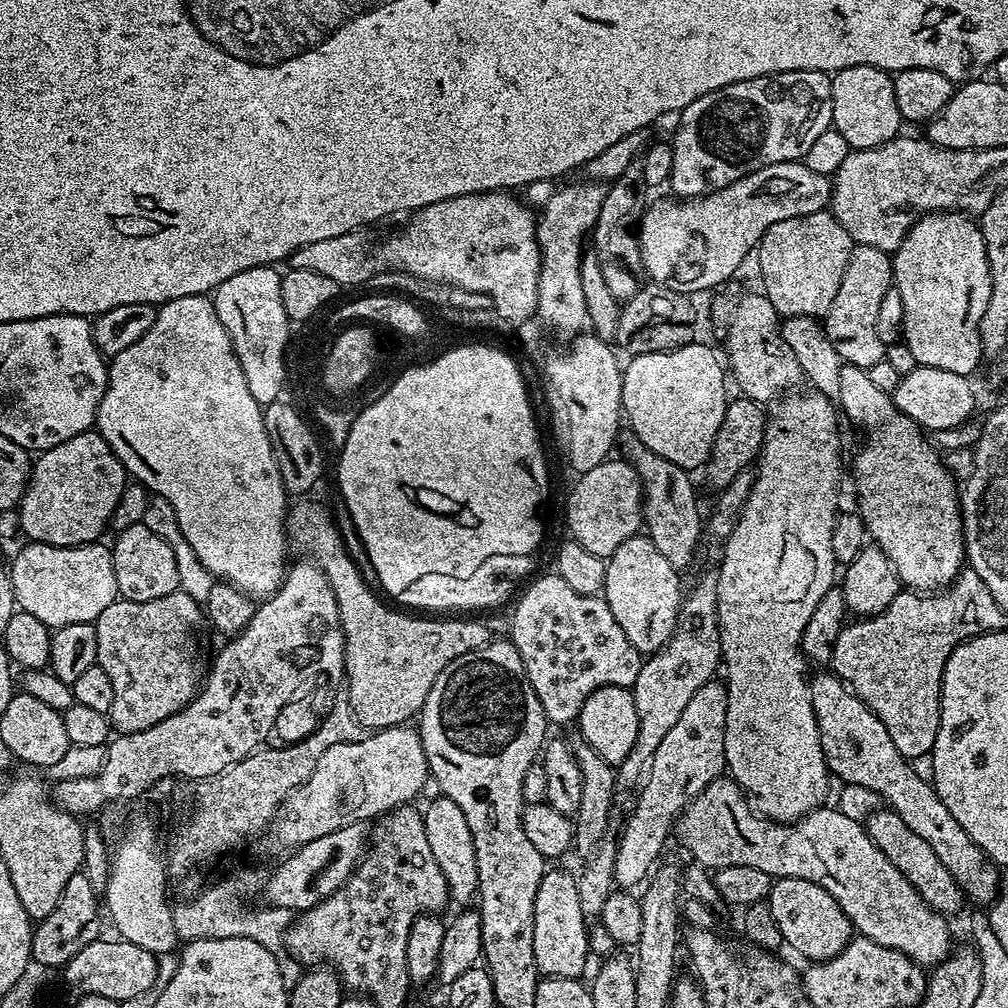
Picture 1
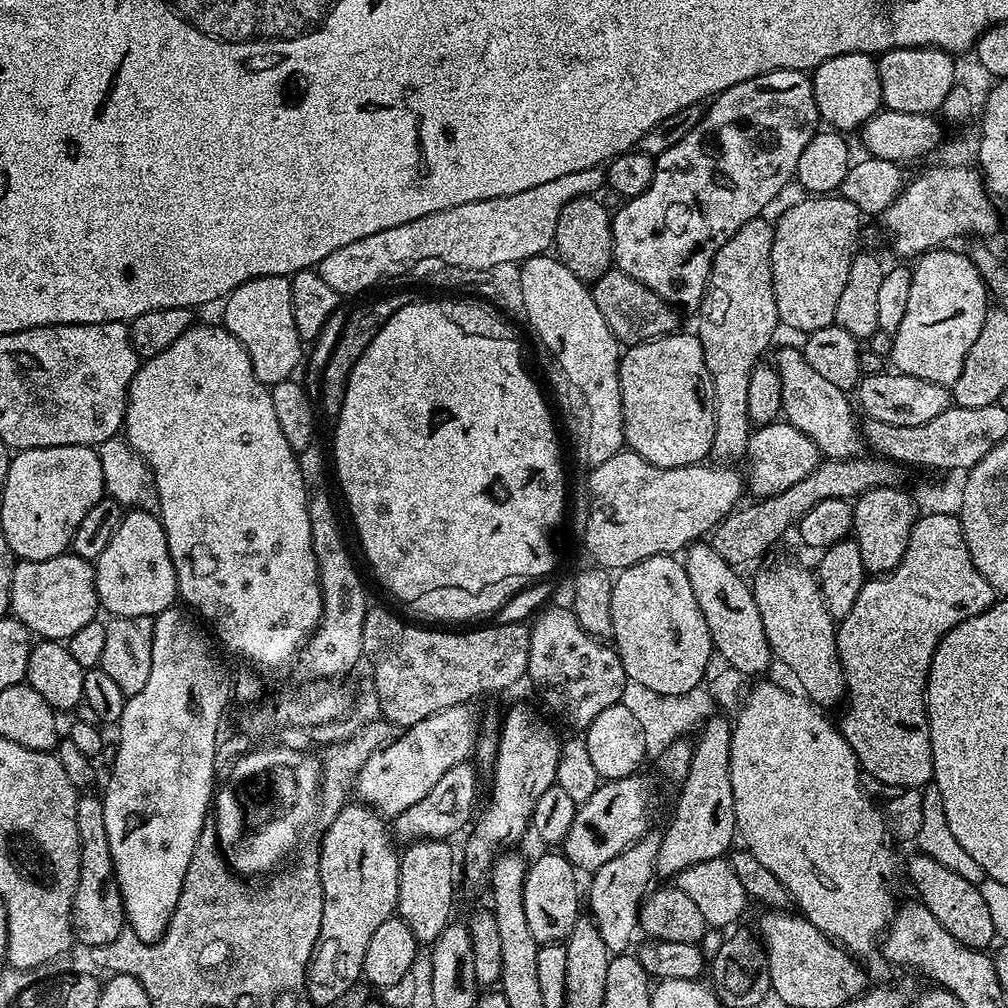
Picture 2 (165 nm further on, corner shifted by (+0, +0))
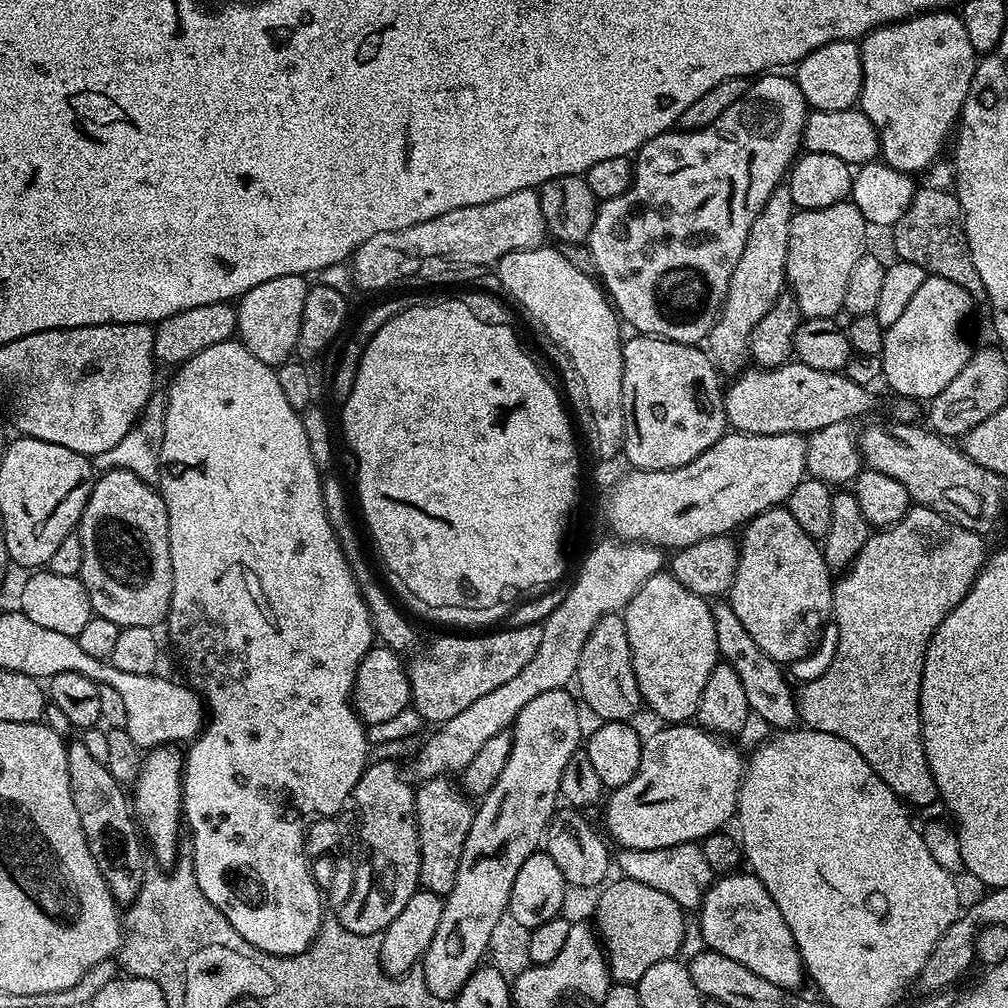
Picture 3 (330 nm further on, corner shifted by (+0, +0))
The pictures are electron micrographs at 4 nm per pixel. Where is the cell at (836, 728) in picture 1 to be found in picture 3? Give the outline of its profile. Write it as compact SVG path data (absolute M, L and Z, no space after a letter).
M777 506L766 510L760 516L755 516L753 520L743 525L742 533L744 537L739 537L740 557L738 558L738 570L734 574L734 582L732 588L726 594L727 603L732 605L734 614L738 614L738 622L742 622L742 626L746 626L746 634L750 634L750 638L754 638L754 642L758 642L758 646L762 646L762 650L766 650L766 654L770 654L770 658L774 658L777 664L787 666L795 660L804 660L812 652L812 647L820 640L820 631L824 628L824 623L829 623L832 607L832 593L834 591L834 576L830 571L828 563L824 560L824 553L821 545L810 534L806 534L806 530L802 530L802 526L798 526L798 522L794 522L794 514L790 514L787 507Z

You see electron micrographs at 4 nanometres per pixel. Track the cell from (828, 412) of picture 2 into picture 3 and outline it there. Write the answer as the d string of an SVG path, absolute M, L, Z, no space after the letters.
M893 423L893 428L883 428L880 424L872 424L858 436L860 454L867 467L878 470L882 474L890 474L890 478L898 478L902 486L906 486L909 501L915 502L919 507L932 508L938 514L947 516L955 524L966 526L971 532L988 534L988 531L1000 520L1004 512L1004 484L1005 477L998 473L983 469L978 462L974 462L961 450L956 448L951 439L940 436L927 426L919 423L902 424Z

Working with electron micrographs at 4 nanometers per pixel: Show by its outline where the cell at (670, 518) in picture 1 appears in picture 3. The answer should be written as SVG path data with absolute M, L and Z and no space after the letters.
M720 602L712 608L714 618L714 630L718 638L718 650L720 651L723 663L734 666L738 670L738 678L742 678L742 686L746 689L746 702L749 713L760 720L765 720L772 727L772 730L791 730L797 727L798 713L796 711L797 693L792 692L788 680L783 676L781 665L777 664L750 634L746 634L746 626L738 622L738 614L734 614L732 605L727 602Z

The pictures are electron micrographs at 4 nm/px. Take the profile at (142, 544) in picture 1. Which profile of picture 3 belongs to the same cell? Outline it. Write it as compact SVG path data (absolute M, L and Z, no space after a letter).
M112 468L108 472L100 472L95 477L92 493L86 502L84 513L80 516L78 535L82 542L82 570L79 577L86 586L86 594L92 603L93 613L102 618L110 618L110 622L114 622L120 629L134 626L155 629L156 624L163 625L172 607L172 563L170 562L170 518L166 510L166 502L159 491L153 485L142 482L142 478L138 478L136 474L130 474L130 470Z

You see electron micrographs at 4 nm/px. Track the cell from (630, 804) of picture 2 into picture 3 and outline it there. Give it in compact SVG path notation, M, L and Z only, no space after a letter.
M692 722L663 726L653 737L640 745L642 758L638 762L638 774L626 782L626 786L611 789L604 808L607 835L620 843L621 849L662 850L679 844L705 840L710 834L721 831L724 824L736 814L740 784L744 781L745 757L721 737L707 732Z

